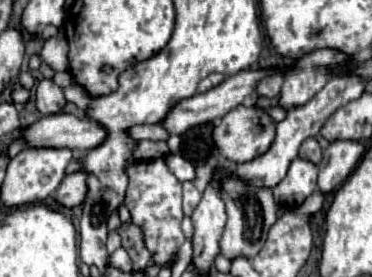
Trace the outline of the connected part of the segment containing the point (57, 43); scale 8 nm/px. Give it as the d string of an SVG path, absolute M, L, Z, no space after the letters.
M58 27L58 33L44 41L40 59L48 63L54 71L66 71L68 69L68 41L64 37L62 27Z

